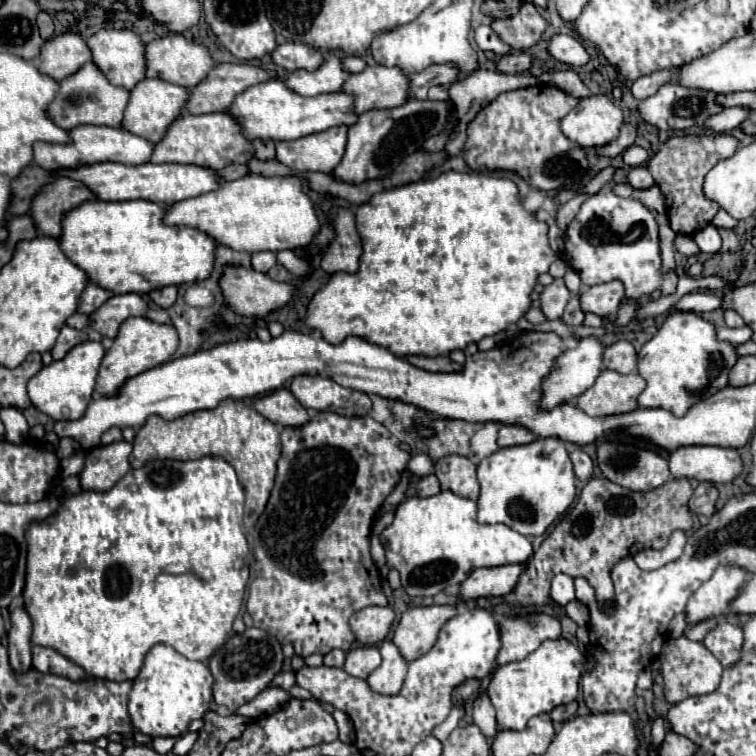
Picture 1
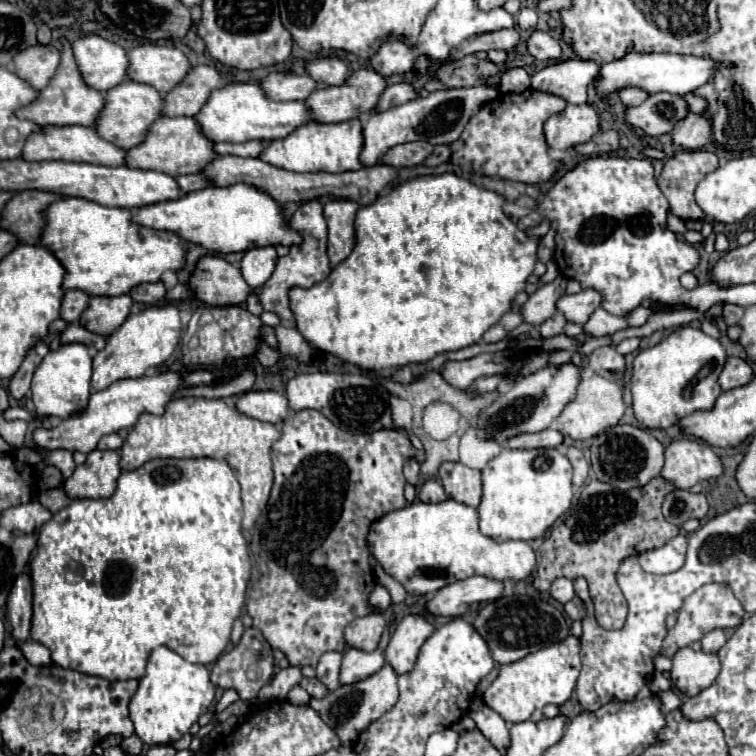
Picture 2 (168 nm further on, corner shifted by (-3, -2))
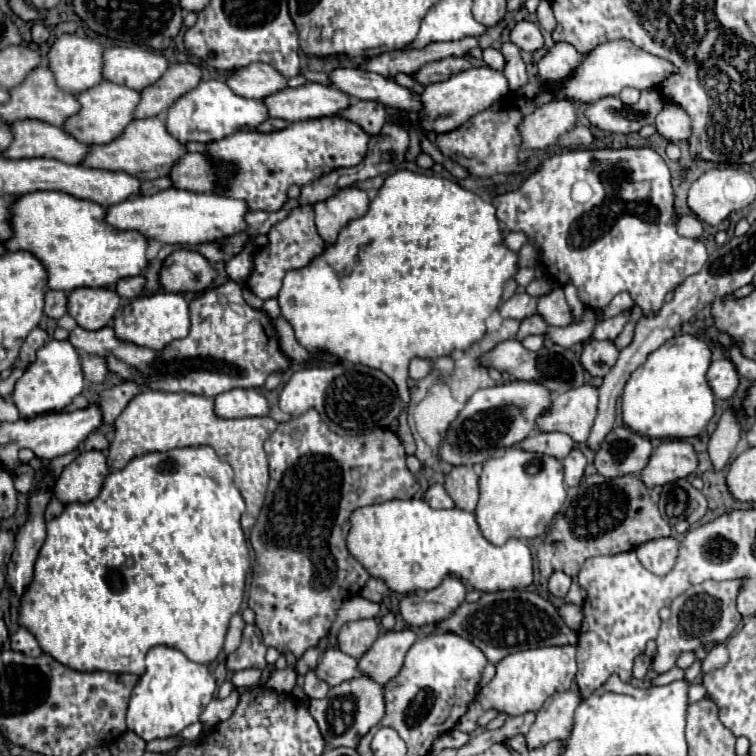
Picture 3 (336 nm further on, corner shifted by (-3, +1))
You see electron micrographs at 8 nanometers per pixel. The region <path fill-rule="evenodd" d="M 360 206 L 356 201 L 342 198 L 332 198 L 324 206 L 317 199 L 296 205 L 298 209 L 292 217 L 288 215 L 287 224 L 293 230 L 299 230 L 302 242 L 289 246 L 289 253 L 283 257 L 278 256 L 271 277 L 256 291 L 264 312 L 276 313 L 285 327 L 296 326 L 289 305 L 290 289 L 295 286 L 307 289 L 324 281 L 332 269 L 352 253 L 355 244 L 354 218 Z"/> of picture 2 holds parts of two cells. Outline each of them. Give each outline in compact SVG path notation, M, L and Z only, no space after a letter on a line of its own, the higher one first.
M332 198L323 206L327 223L327 254L332 268L342 263L354 249L354 218L361 205L356 201Z
M317 199L301 202L296 205L296 213L287 217L287 224L293 230L299 230L302 236L302 242L289 246L289 253L279 257L276 262L275 270L272 275L259 290L256 291L260 299L264 312L270 311L280 317L281 325L285 327L295 327L294 315L289 305L289 291L292 287L302 287L307 289L315 283L324 281L330 272L332 266L327 254L327 223L324 220L323 205Z

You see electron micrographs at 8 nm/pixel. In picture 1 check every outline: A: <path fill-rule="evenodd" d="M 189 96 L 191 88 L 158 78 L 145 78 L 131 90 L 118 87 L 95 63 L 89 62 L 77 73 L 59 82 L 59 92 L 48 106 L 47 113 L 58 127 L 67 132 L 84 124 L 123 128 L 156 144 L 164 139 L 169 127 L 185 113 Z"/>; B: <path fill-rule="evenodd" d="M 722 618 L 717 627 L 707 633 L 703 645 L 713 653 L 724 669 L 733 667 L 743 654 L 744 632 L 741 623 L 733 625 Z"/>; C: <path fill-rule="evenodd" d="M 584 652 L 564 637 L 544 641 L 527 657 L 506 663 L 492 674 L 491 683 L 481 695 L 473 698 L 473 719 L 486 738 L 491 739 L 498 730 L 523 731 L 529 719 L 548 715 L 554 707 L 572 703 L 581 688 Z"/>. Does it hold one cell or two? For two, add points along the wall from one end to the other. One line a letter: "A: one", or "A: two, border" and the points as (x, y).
A: two, border (130, 90), (128, 102), (124, 108), (122, 127)
B: one
C: two, border (487, 690), (486, 692), (495, 712), (495, 722), (498, 729)

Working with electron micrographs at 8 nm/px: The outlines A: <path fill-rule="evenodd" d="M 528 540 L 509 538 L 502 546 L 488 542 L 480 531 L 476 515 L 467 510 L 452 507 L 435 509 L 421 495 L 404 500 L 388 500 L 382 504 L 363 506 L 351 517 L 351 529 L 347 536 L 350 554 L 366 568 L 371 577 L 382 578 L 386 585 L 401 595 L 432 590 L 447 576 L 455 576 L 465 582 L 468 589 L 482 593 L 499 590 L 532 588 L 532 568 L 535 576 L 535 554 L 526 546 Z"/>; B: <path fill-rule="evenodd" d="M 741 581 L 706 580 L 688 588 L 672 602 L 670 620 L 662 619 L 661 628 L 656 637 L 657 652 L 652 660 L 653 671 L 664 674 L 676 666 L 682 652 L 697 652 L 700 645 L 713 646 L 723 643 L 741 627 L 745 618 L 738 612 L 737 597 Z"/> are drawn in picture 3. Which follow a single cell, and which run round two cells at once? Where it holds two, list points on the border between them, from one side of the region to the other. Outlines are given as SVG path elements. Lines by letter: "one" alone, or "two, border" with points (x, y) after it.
A: one
B: one

